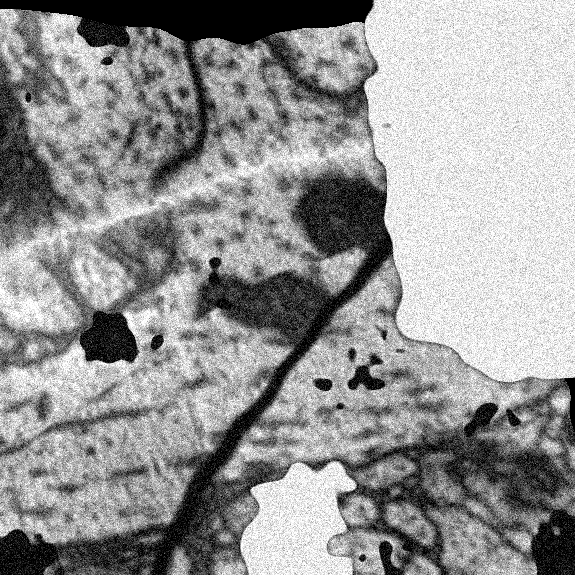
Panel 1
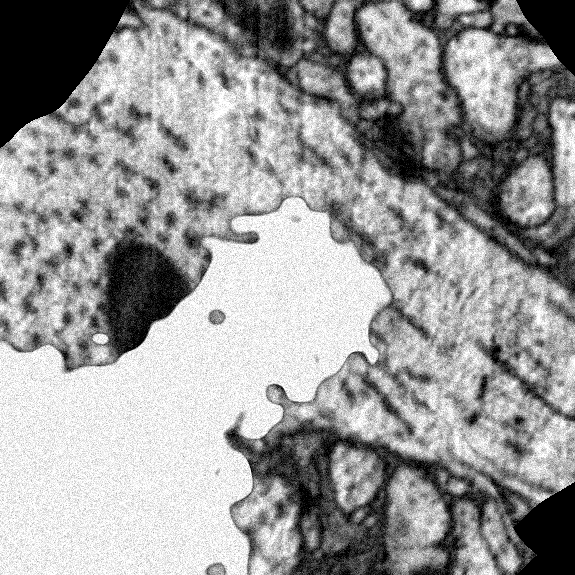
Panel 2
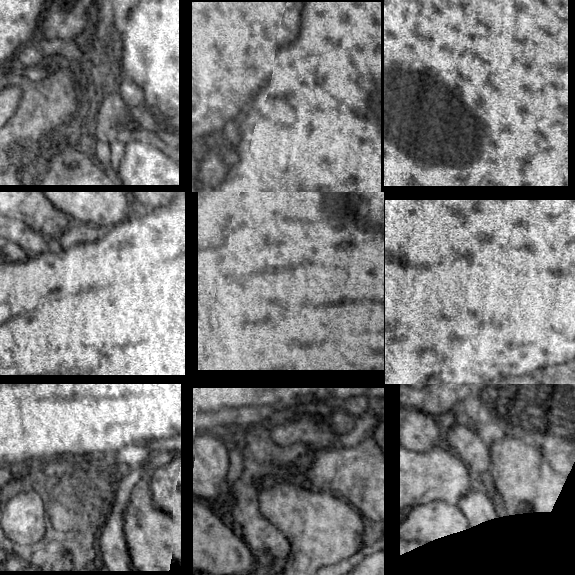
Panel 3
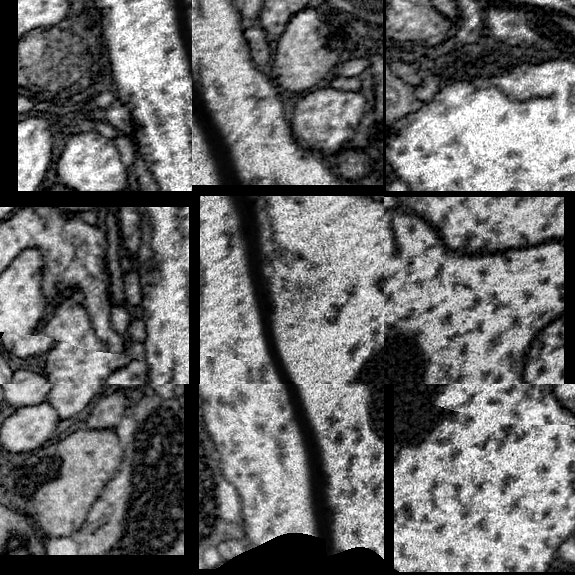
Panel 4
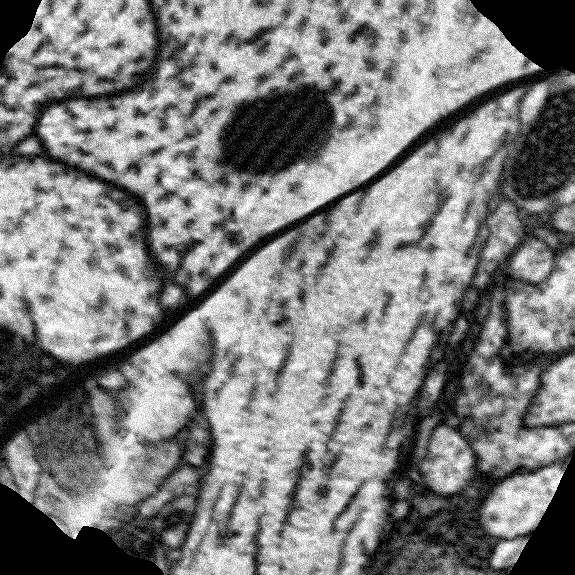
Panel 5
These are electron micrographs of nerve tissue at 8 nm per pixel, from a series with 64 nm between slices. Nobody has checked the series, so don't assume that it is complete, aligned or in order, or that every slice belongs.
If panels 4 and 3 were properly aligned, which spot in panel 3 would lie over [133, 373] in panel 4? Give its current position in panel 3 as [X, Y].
[406, 423]

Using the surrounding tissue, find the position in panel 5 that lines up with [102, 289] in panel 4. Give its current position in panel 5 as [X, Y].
[482, 353]

